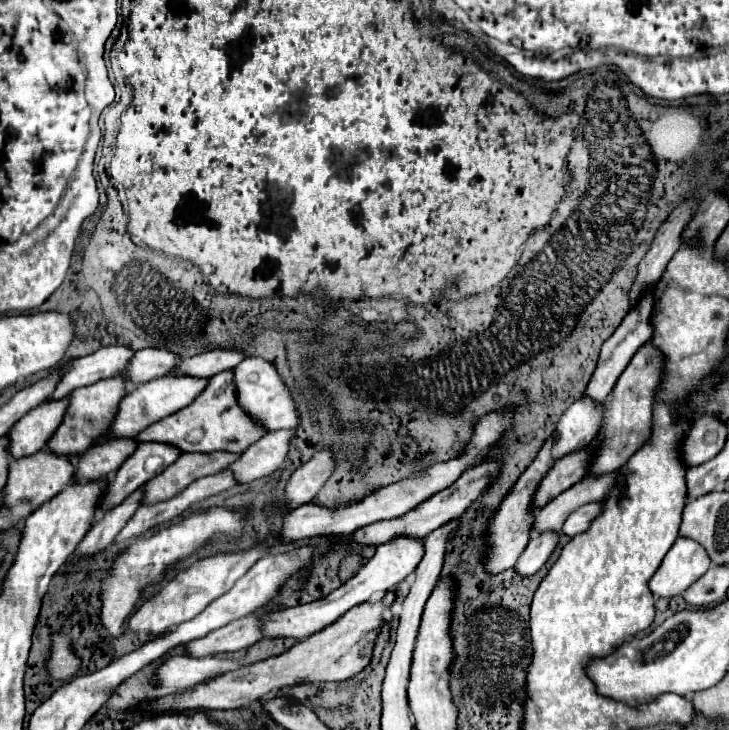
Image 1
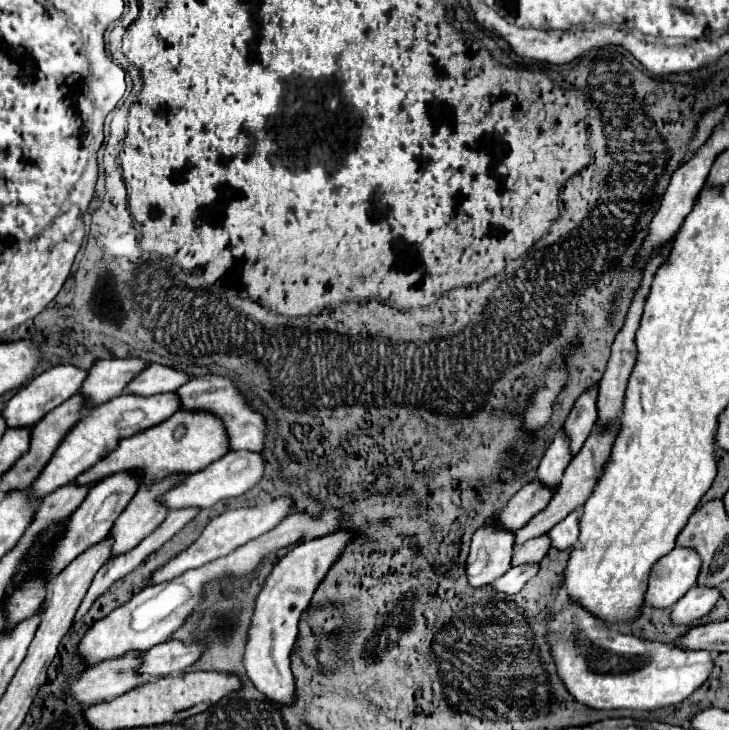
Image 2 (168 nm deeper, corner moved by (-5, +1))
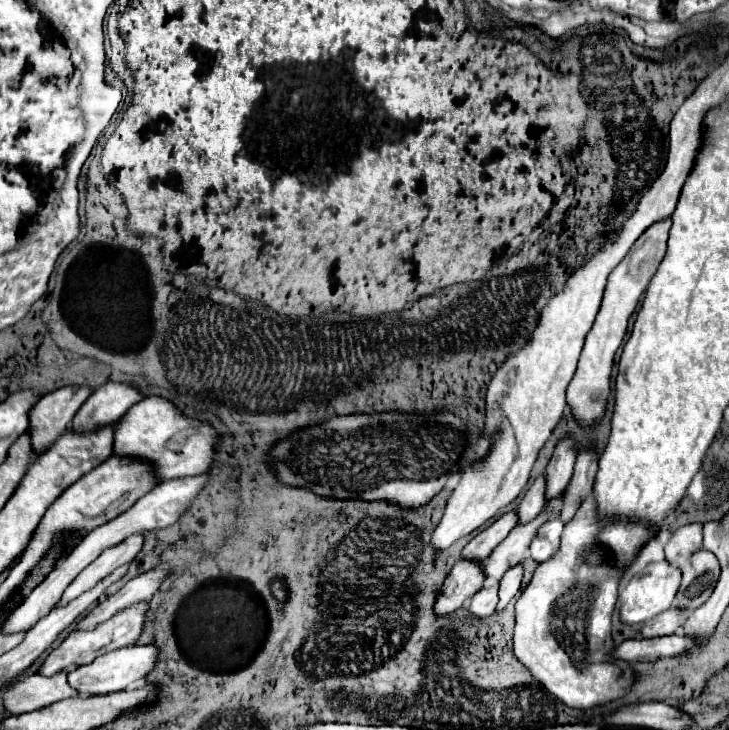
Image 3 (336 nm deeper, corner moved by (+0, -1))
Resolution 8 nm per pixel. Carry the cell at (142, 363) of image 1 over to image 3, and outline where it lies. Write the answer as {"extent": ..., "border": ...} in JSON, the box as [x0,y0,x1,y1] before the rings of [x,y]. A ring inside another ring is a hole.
{"extent":[30,385,94,457],"border":[[[68,385],[44,395],[30,411],[34,457],[50,447],[72,423],[80,405],[94,393],[90,385]]]}

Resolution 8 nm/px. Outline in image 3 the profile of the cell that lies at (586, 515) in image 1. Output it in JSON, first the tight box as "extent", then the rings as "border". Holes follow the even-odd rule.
{"extent":[530,519,564,563],"border":[[[550,519],[548,523],[544,523],[538,529],[538,535],[534,537],[534,541],[530,545],[530,553],[532,553],[534,561],[538,561],[538,563],[548,561],[552,557],[552,553],[556,553],[556,549],[560,549],[562,529],[564,529],[564,523],[560,519]]]}

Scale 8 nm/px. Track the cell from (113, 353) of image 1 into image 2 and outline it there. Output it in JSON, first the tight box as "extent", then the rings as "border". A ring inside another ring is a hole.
{"extent":[1,365,87,429],"border":[[[57,365],[57,367],[51,367],[47,371],[43,371],[41,375],[33,377],[25,387],[21,387],[13,397],[11,401],[7,403],[7,407],[1,411],[1,417],[5,419],[5,425],[7,429],[17,429],[17,427],[33,427],[43,415],[47,415],[53,407],[59,407],[63,401],[67,401],[69,397],[73,397],[83,379],[85,379],[87,371],[79,369],[79,367],[73,367],[73,365]]]}

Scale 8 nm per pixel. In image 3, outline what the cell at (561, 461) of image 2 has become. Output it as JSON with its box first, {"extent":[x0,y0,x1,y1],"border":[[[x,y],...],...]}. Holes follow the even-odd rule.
{"extent":[518,473,544,523],"border":[[[544,473],[536,477],[536,481],[532,483],[532,487],[526,491],[524,499],[518,505],[518,523],[526,523],[532,521],[544,507]]]}

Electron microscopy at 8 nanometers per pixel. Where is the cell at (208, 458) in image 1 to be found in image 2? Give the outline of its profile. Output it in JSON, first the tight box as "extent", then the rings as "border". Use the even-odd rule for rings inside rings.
{"extent":[109,475,185,557],"border":[[[177,475],[177,479],[165,479],[165,483],[157,483],[157,487],[141,487],[137,491],[137,495],[131,499],[127,509],[119,515],[117,523],[109,531],[109,539],[113,539],[111,557],[135,549],[137,543],[141,543],[141,539],[151,535],[151,531],[159,527],[167,511],[155,501],[155,497],[165,493],[181,479],[185,479],[185,475]]]}

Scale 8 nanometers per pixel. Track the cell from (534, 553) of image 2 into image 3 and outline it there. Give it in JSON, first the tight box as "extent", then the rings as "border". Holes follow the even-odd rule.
{"extent":[496,563,524,611],"border":[[[522,563],[520,565],[514,565],[512,569],[508,569],[508,573],[504,573],[504,577],[500,581],[500,601],[498,601],[496,611],[502,611],[508,605],[508,601],[520,591],[522,575],[524,575]]]}

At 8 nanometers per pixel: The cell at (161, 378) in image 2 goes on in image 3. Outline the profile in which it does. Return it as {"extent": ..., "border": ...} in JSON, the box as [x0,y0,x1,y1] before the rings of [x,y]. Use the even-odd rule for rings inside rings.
{"extent":[72,381,144,431],"border":[[[108,381],[98,387],[92,397],[82,405],[72,421],[74,431],[92,431],[112,421],[118,421],[136,401],[144,399],[144,393],[134,383]]]}

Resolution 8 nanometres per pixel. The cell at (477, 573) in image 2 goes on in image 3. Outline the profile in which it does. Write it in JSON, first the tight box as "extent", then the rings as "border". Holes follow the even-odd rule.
{"extent":[436,559,486,615],"border":[[[460,559],[450,575],[446,577],[446,583],[440,589],[438,601],[436,601],[436,613],[444,615],[444,613],[452,613],[458,607],[464,605],[466,599],[470,599],[480,585],[484,585],[486,577],[484,577],[484,569],[482,569],[482,561],[468,561],[468,559]]]}

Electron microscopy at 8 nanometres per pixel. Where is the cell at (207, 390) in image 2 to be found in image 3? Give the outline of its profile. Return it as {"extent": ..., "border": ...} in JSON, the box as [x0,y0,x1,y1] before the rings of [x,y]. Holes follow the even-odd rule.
{"extent":[114,395,222,483],"border":[[[154,395],[136,403],[118,421],[114,433],[114,453],[150,459],[156,465],[160,483],[164,483],[174,477],[208,473],[216,463],[220,439],[222,433],[216,431],[208,421],[188,417],[170,399]]]}

